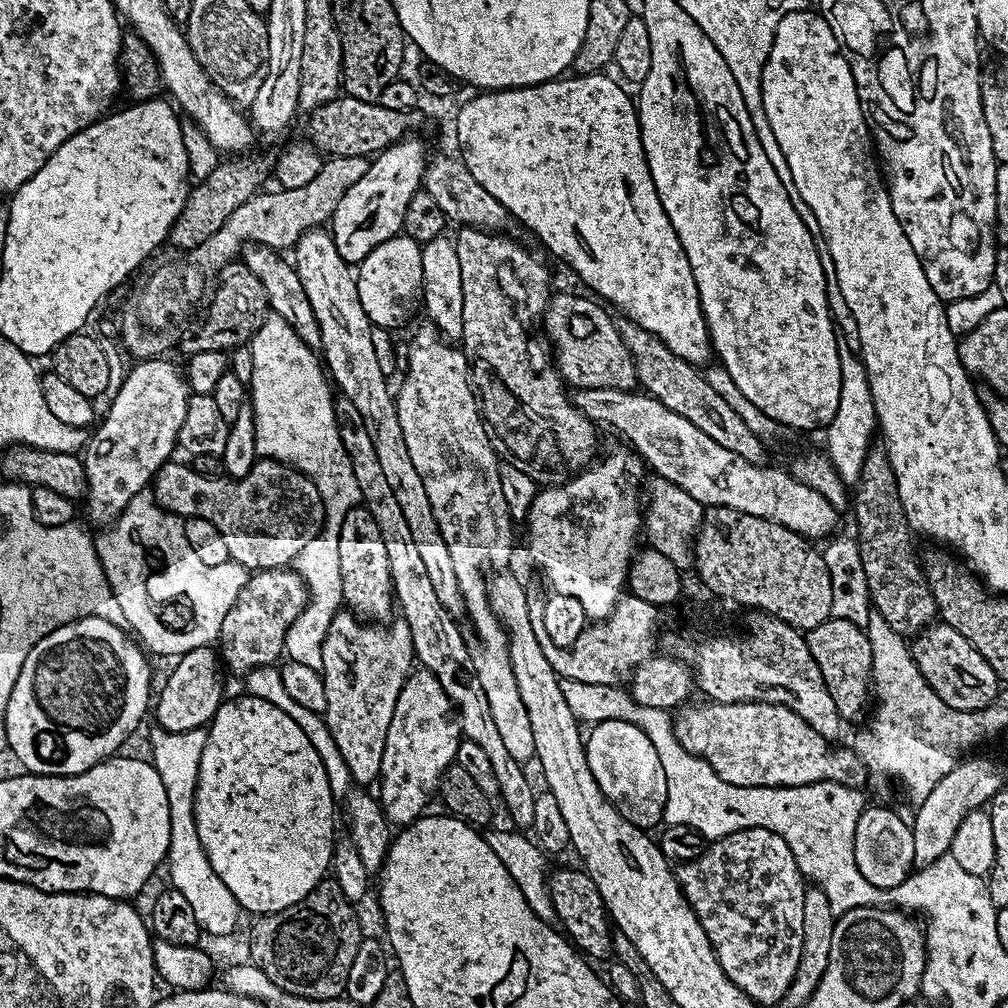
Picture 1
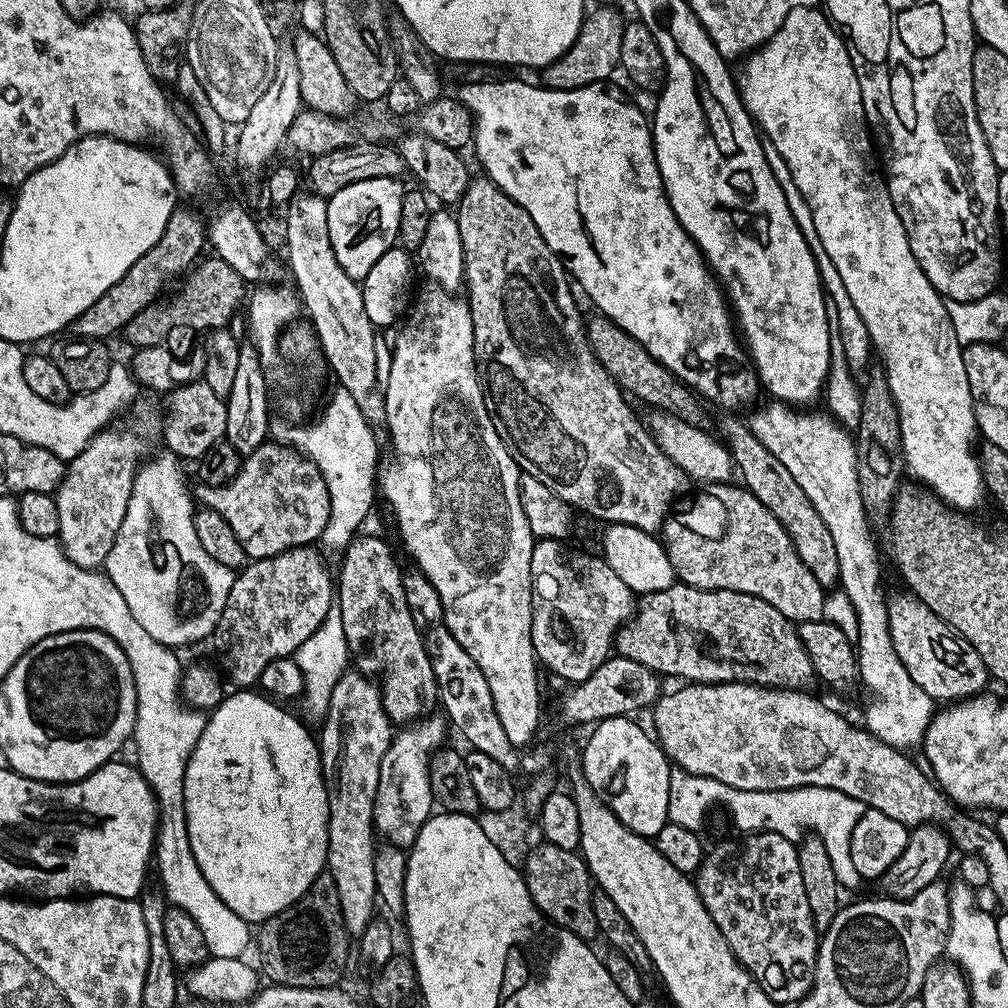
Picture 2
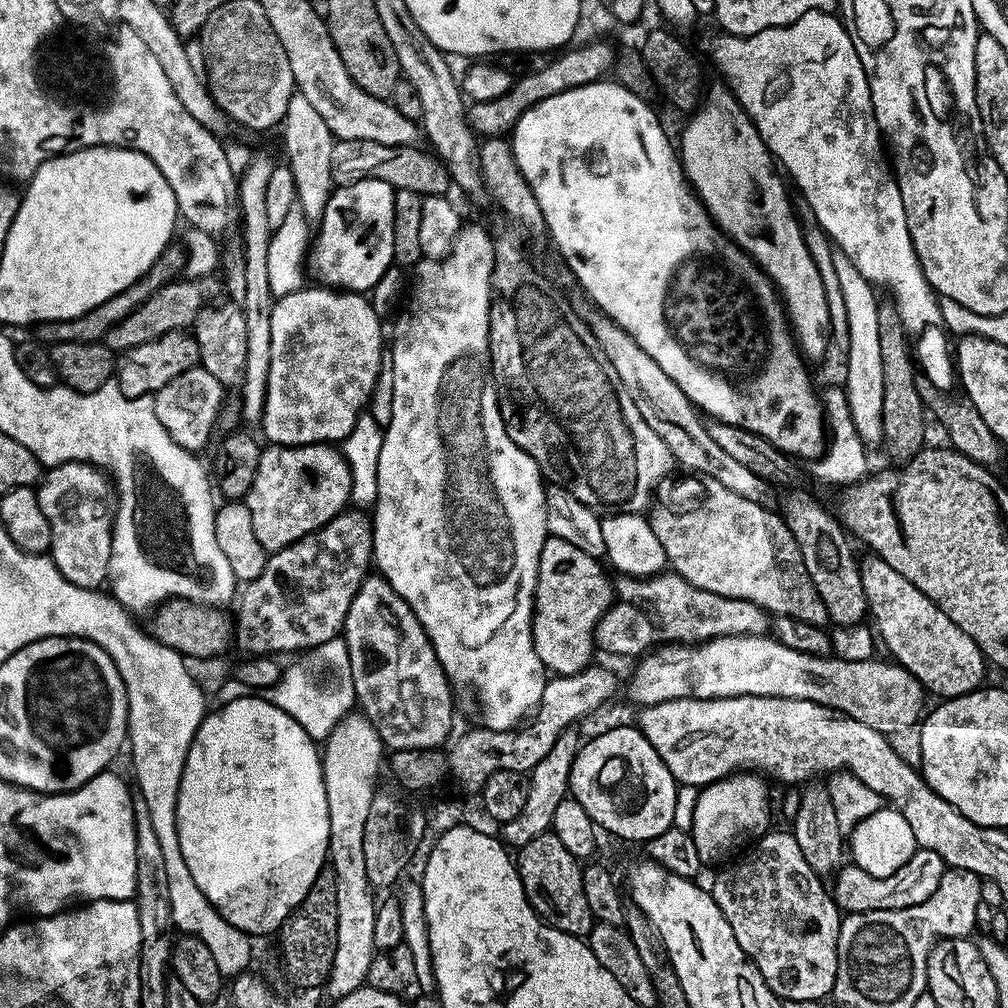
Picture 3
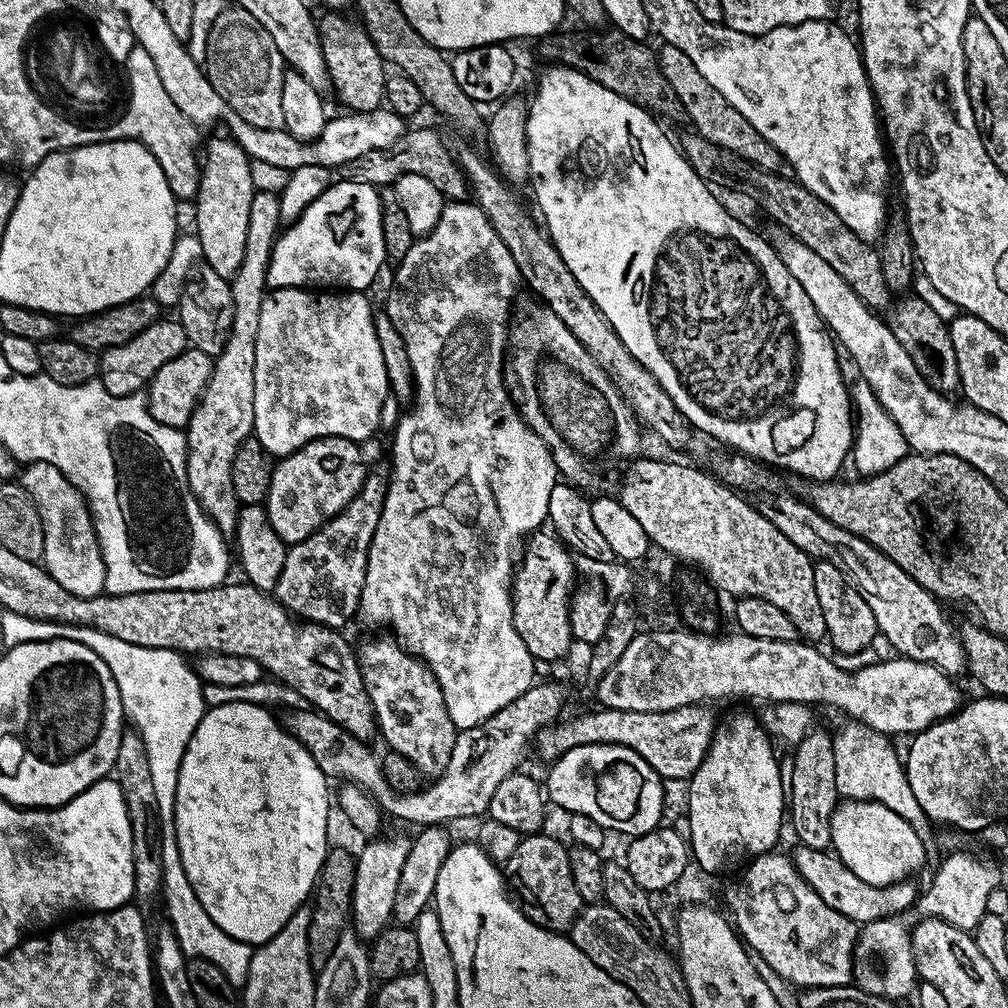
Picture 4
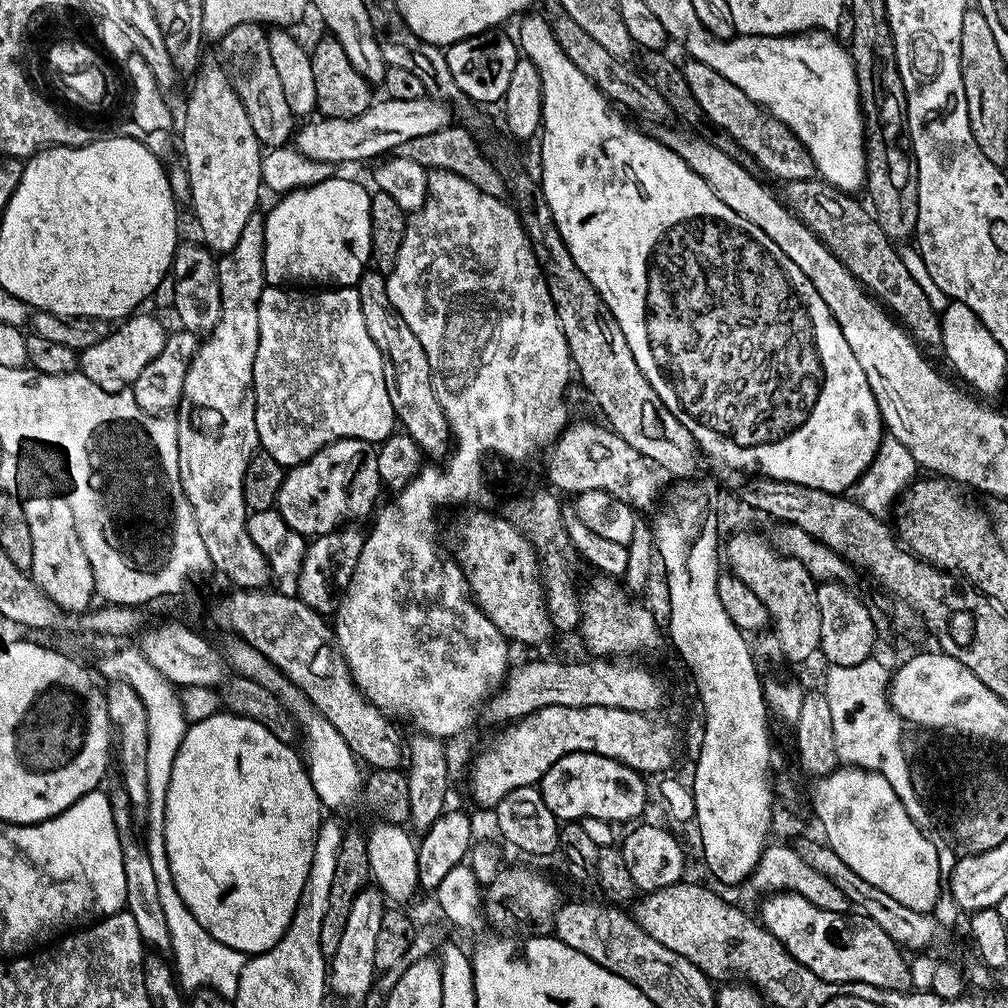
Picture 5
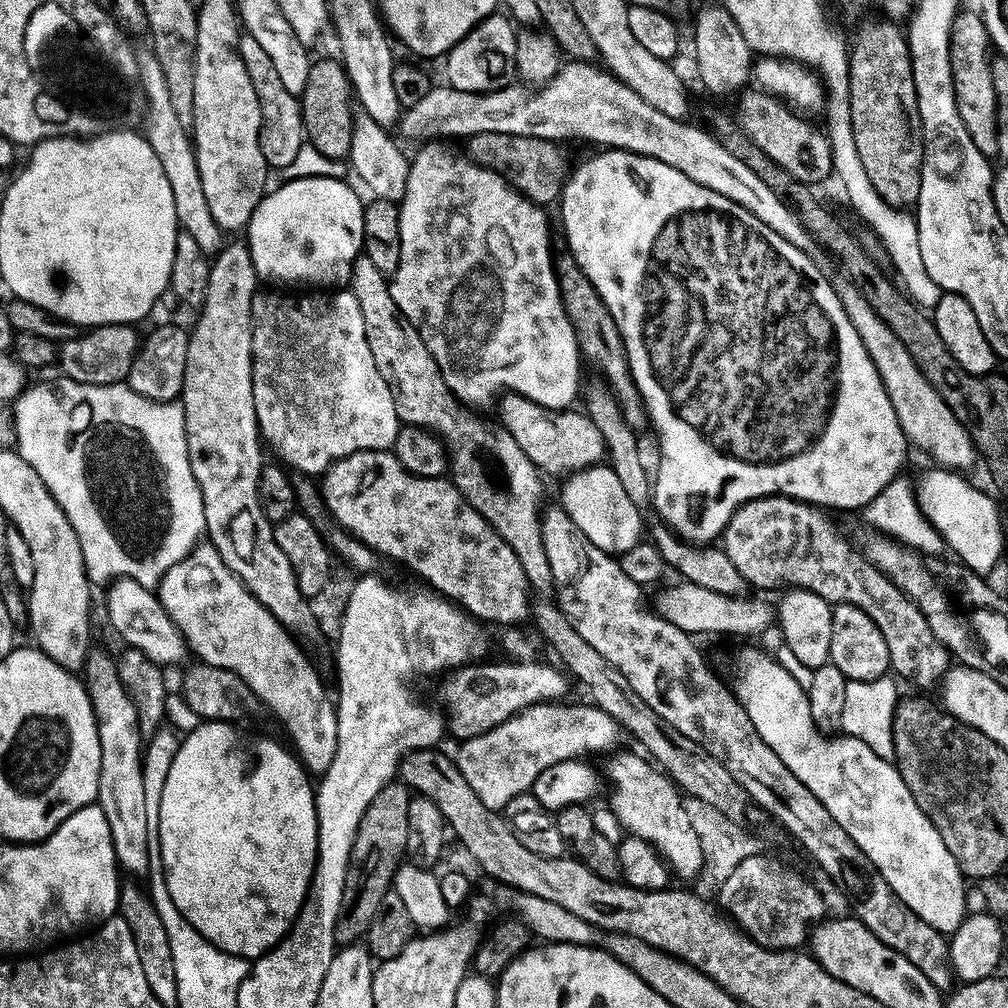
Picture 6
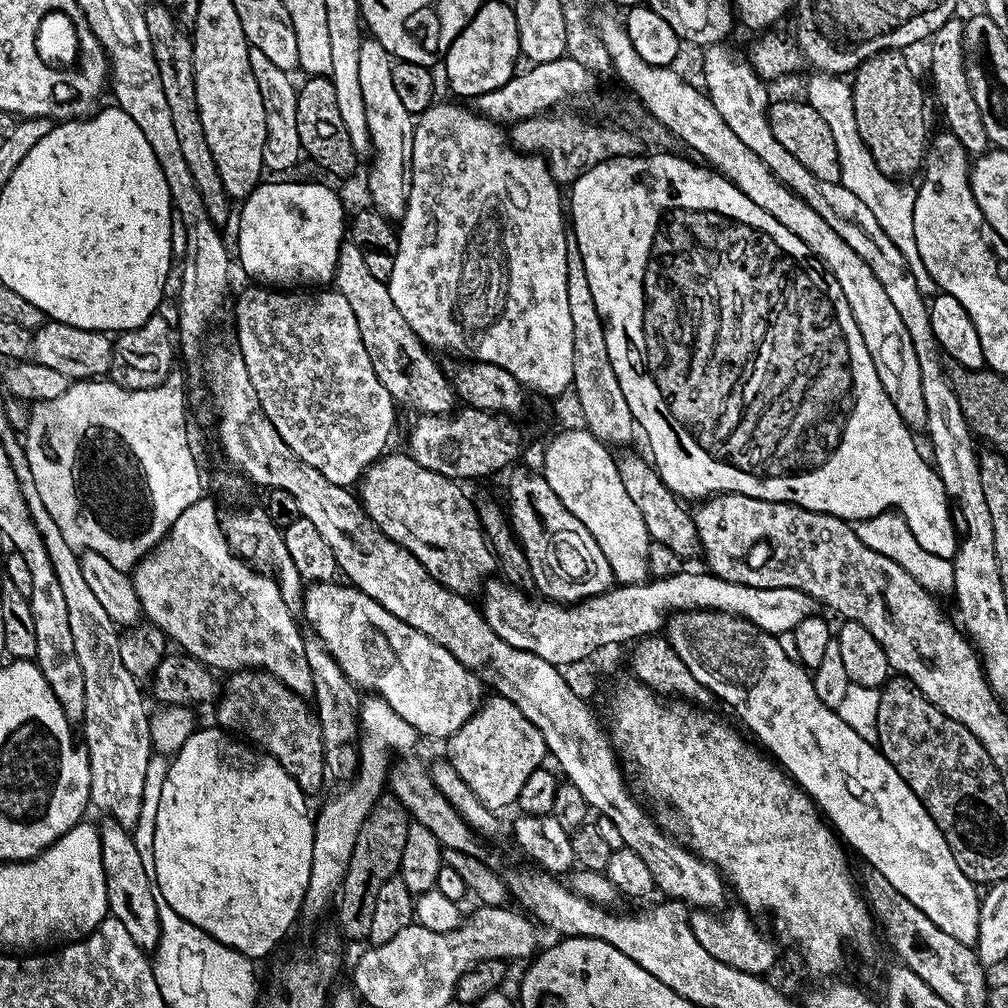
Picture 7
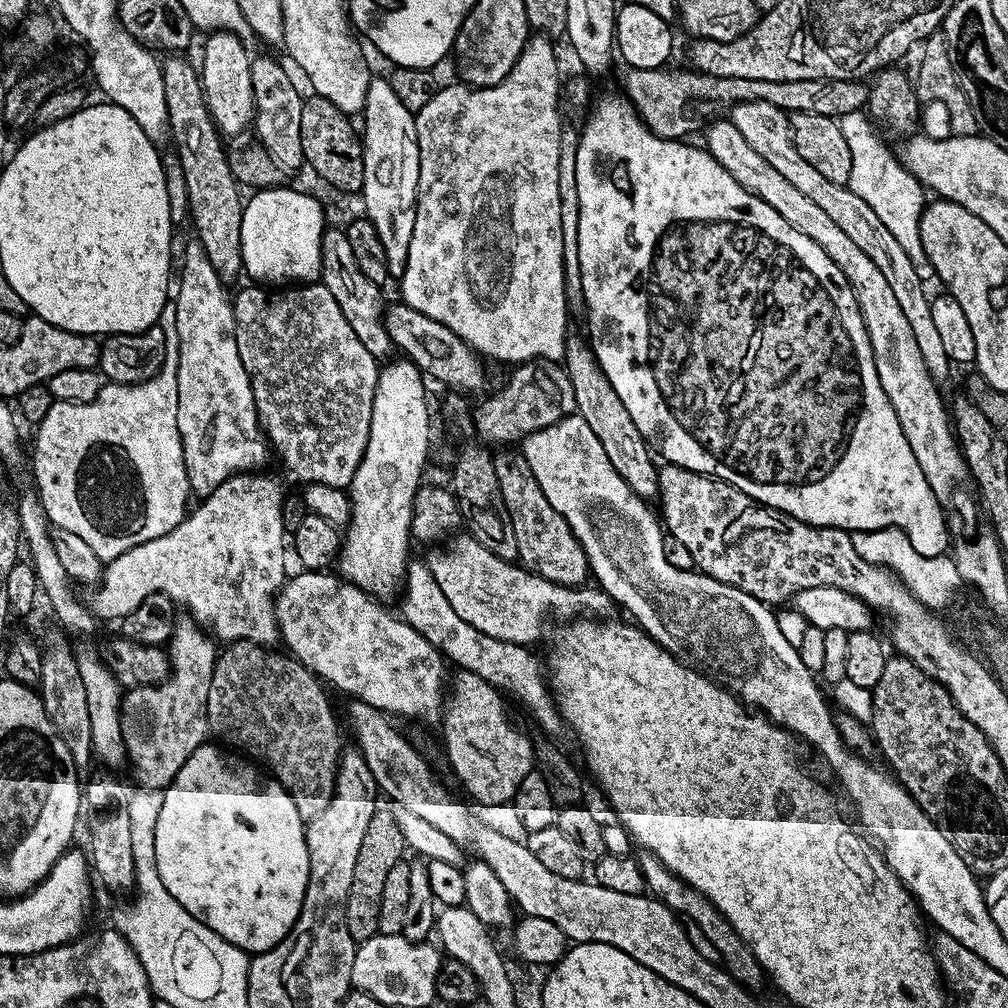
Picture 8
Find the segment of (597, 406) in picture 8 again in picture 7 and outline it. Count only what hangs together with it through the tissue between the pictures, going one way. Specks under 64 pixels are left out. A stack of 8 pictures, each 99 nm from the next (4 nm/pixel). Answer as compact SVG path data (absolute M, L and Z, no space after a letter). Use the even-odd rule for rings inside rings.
M636 452L619 453L616 456L618 474L622 478L622 486L626 486L626 494L630 494L630 502L638 506L638 514L642 514L642 522L646 522L649 541L668 546L674 554L681 558L697 555L700 552L700 539L696 533L696 522L691 511L683 508L681 497L668 489L662 482L660 473L647 459L644 460Z

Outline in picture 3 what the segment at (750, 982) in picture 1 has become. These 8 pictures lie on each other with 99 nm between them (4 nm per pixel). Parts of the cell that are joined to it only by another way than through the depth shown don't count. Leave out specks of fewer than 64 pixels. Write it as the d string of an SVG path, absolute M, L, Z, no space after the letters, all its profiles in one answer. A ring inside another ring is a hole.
M769 830L753 844L756 845L737 864L722 869L717 874L716 881L710 884L714 902L718 902L718 910L722 910L726 922L730 922L730 930L734 930L734 938L738 938L738 946L742 946L742 950L748 955L753 966L760 971L766 986L770 986L774 995L785 1002L791 1002L791 1000L820 1000L823 996L825 998L831 997L838 968L838 930L842 919L841 909L837 908L835 899L829 894L825 884L823 886L820 882L821 877L812 869L810 862L806 862L806 858L802 858L802 850L798 850L798 842L792 837L791 831L775 832L775 830Z

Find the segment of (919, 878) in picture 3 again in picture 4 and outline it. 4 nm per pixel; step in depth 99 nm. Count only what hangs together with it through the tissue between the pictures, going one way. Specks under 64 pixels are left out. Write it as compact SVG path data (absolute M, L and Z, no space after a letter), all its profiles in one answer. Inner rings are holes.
M796 846L790 852L798 874L830 906L830 910L838 910L846 918L850 918L858 926L863 926L875 920L886 920L899 917L900 912L904 912L908 907L915 905L918 900L918 888L912 885L911 879L899 880L897 884L887 884L886 886L874 886L870 882L862 882L854 870L850 870L842 861L837 858L835 852L831 850L814 850L803 846Z

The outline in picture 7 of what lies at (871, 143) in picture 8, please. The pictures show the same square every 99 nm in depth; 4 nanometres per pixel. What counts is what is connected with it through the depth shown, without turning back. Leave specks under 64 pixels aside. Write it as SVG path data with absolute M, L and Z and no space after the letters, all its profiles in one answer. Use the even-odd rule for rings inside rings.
M812 74L812 77L808 80L808 96L806 95L806 100L807 103L814 106L814 110L818 110L818 114L822 114L826 126L830 126L830 131L834 133L834 146L838 146L840 183L846 186L846 190L850 190L850 194L862 198L862 202L866 202L866 206L870 206L874 218L878 218L878 226L882 226L882 230L886 230L886 238L890 238L890 242L894 242L894 246L898 246L898 250L902 250L902 258L906 258L906 262L914 274L914 282L918 282L918 290L922 290L925 298L935 296L938 291L936 283L934 278L930 278L930 270L926 270L926 266L922 263L922 258L918 254L918 242L914 242L916 188L912 186L907 188L904 185L907 183L882 174L882 170L874 162L870 150L866 150L866 142L862 142L862 134L858 134L858 121L854 118L854 98L852 97L851 83L836 74Z

